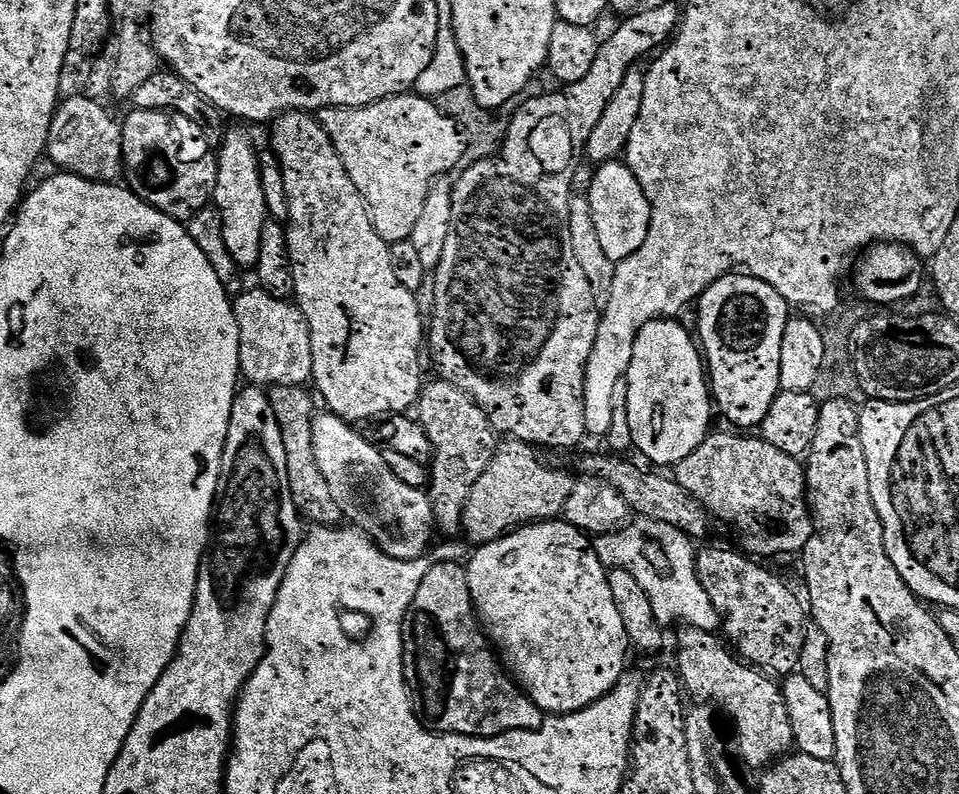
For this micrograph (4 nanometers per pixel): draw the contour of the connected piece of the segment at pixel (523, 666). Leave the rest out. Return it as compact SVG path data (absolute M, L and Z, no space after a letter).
M557 518L545 520L538 524L529 524L508 533L507 536L500 537L498 540L479 545L475 549L476 553L473 554L472 561L467 561L466 564L472 604L476 608L476 615L489 641L498 649L499 659L505 669L511 673L525 694L545 714L577 712L594 702L598 702L603 696L611 692L613 686L620 683L626 672L624 663L628 660L628 652L630 653L626 626L622 626L622 617L618 615L618 606L614 606L614 594L610 594L610 582L604 563L601 562L599 555L593 551L593 548L593 541L585 533L578 531L574 526L565 524L563 519Z

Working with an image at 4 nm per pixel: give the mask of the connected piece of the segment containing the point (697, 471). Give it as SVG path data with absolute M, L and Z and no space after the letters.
M727 430L728 432L713 431L706 439L698 446L698 450L694 450L686 457L681 464L675 465L674 478L682 486L682 490L686 490L691 494L700 505L708 511L709 517L713 521L721 520L724 524L729 524L730 527L736 528L736 532L740 536L744 536L743 551L752 558L764 558L760 556L780 556L783 552L803 553L804 547L809 544L814 535L812 526L812 514L808 506L808 484L804 481L805 465L801 463L797 457L790 454L782 454L782 450L777 450L774 446L770 446L770 442L757 438L752 434L737 434L735 431Z

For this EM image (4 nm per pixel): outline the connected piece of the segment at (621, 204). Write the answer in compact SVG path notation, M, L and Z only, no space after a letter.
M627 163L601 164L593 172L596 173L592 176L592 185L586 189L586 195L594 214L594 230L598 230L606 258L619 262L630 258L630 254L646 242L646 234L650 230L650 202L646 202L646 194Z

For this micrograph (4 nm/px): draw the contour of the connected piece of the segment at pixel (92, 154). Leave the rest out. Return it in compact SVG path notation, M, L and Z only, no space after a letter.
M87 95L70 98L57 107L50 126L46 156L60 167L57 169L61 173L95 180L97 184L115 185L124 174L121 121L115 120L98 101L88 99Z

